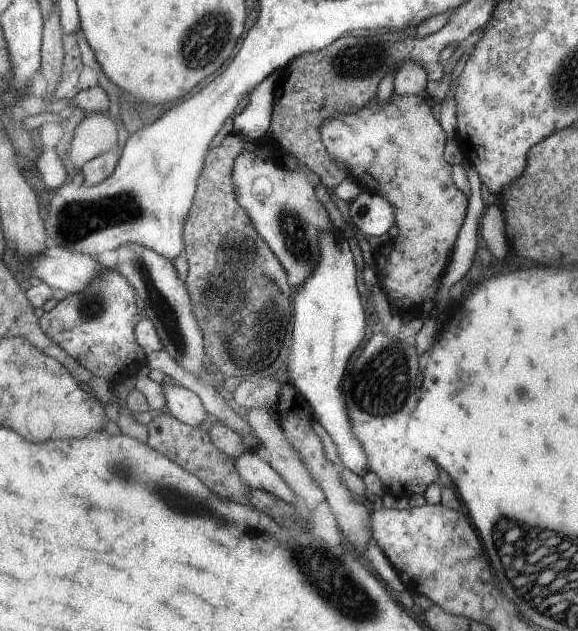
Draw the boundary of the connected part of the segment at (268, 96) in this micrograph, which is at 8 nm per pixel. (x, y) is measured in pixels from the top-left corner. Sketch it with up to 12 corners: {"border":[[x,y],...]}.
{"border":[[283,68],[254,86],[233,132],[250,142],[271,129],[275,93]]}

